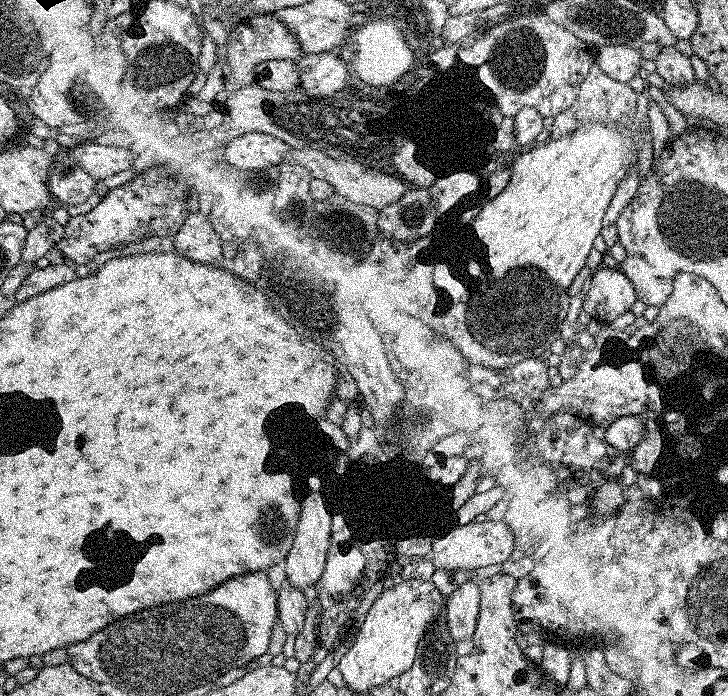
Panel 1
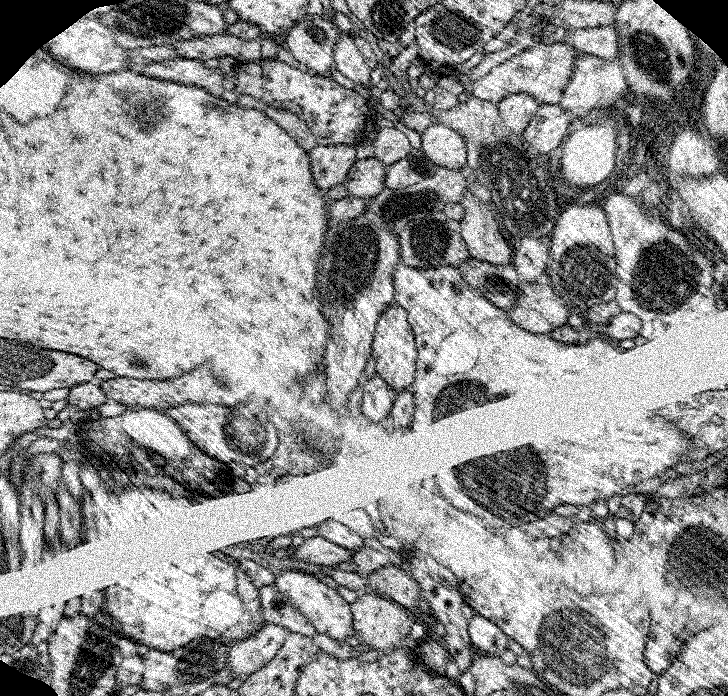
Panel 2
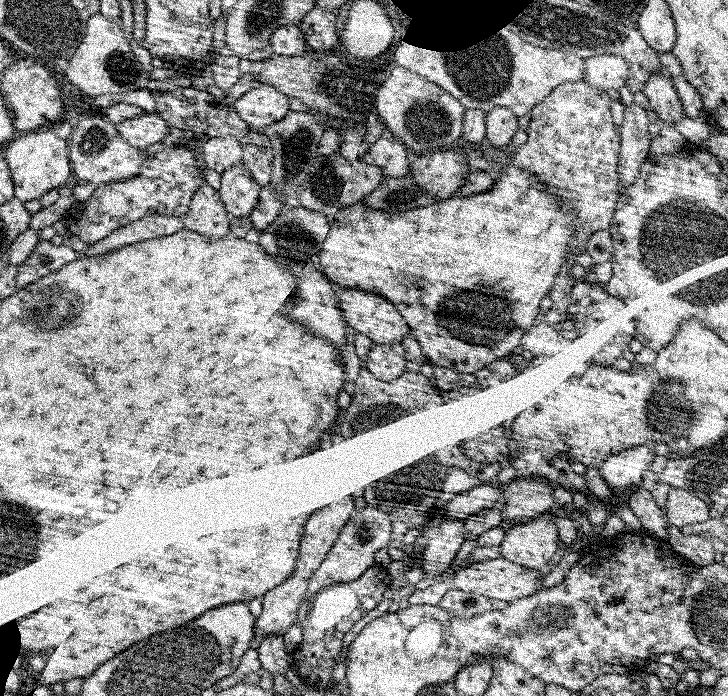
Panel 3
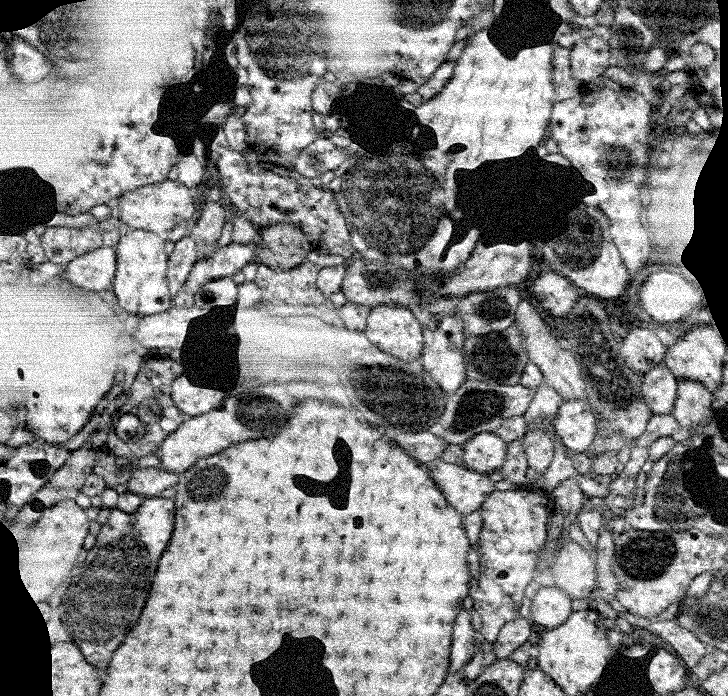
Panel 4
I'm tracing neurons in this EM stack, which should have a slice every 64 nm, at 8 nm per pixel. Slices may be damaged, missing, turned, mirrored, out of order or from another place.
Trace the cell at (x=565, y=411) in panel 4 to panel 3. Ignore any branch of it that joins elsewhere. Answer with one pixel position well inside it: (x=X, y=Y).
(x=262, y=107)

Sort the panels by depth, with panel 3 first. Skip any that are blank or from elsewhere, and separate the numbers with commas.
3, 2, 1, 4

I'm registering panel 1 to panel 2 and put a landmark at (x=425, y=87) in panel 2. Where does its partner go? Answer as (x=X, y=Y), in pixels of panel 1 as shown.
(x=189, y=124)

